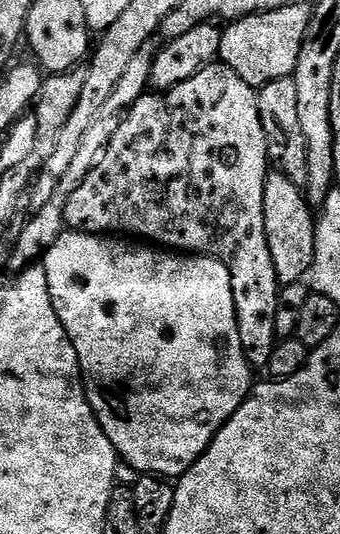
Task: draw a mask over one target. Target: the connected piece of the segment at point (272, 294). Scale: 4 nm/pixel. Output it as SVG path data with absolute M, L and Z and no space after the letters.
M223 63L207 65L198 71L186 83L178 83L173 89L164 91L149 91L139 97L128 108L120 121L118 131L110 139L104 149L104 154L96 161L95 167L88 172L86 179L78 183L74 195L64 208L64 224L73 233L95 233L97 235L127 235L132 239L143 239L148 243L155 243L160 247L167 247L172 251L183 251L188 255L203 255L216 257L230 271L230 283L234 291L236 304L236 318L238 319L238 335L242 339L242 347L249 365L266 367L278 342L276 335L276 316L280 302L281 284L275 273L274 261L271 259L270 247L267 246L266 223L262 219L262 191L270 172L270 158L268 156L268 140L266 131L262 131L262 119L258 115L257 90L241 79L233 69Z

